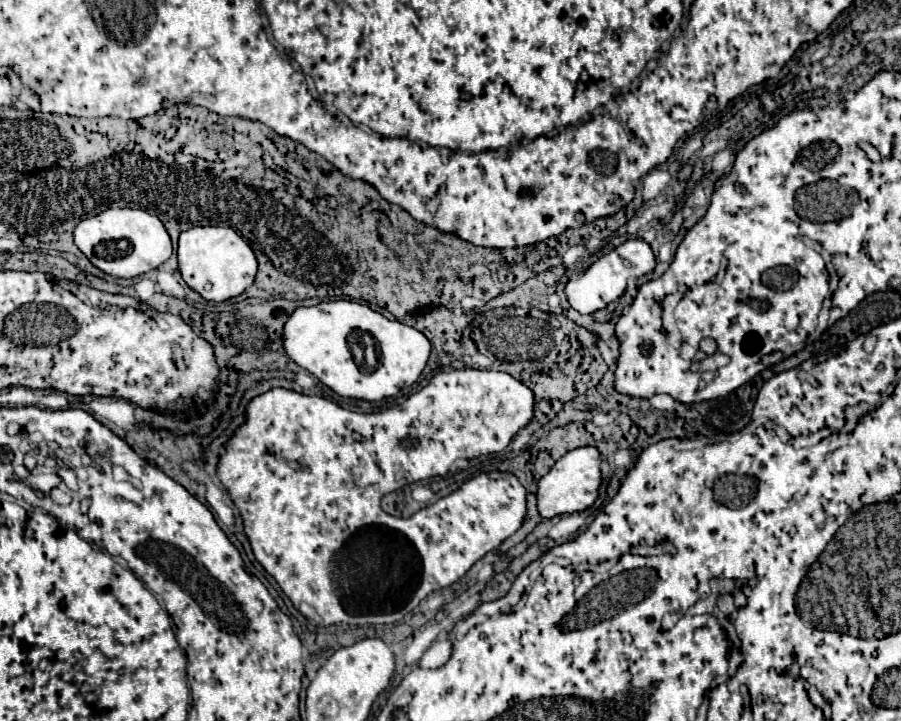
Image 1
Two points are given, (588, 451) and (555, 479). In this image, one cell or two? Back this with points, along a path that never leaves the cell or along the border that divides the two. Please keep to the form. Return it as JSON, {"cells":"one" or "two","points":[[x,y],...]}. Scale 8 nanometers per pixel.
{"cells":"one","points":[[571,469]]}

